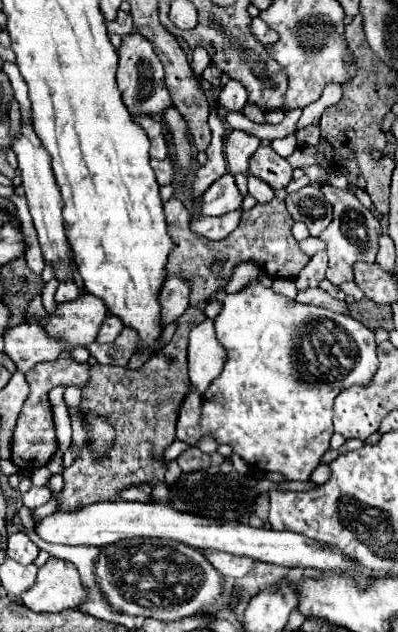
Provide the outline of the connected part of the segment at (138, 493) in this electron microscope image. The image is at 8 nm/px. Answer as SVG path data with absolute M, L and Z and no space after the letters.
M141 483L141 485L129 485L127 489L119 491L119 499L123 501L149 501L151 499L151 483Z

